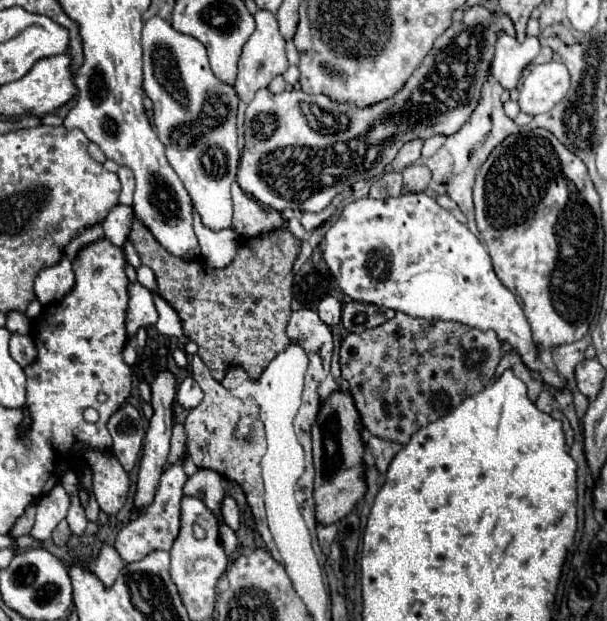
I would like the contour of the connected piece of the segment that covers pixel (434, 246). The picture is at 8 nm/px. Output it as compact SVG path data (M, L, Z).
M421 192L421 194L401 194L397 198L383 198L383 200L361 198L347 204L339 220L325 234L323 258L331 274L335 276L337 284L349 298L357 302L385 306L395 312L403 312L407 316L419 316L427 320L453 320L477 330L495 330L499 340L509 342L513 350L519 352L525 366L537 370L549 386L553 388L565 386L565 378L543 366L539 350L531 338L529 322L515 296L495 276L491 258L485 248L485 240L481 238L478 228L477 234L471 232L465 224L457 222L453 214L443 210L431 196Z

